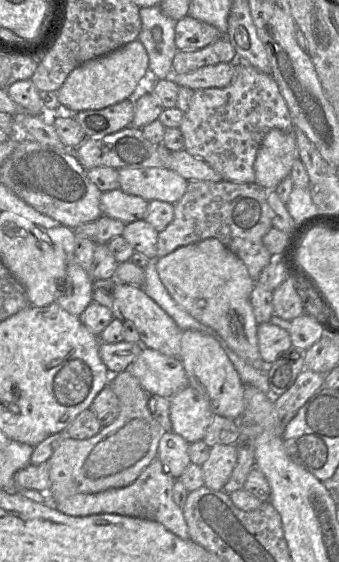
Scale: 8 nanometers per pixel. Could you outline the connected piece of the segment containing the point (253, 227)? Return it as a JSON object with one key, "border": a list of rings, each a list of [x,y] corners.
{"border":[[[191,180],[182,198],[174,204],[172,221],[158,235],[157,258],[179,247],[216,238],[246,265],[249,275],[257,280],[272,261],[272,254],[263,244],[263,237],[272,228],[268,190],[254,183]]]}

